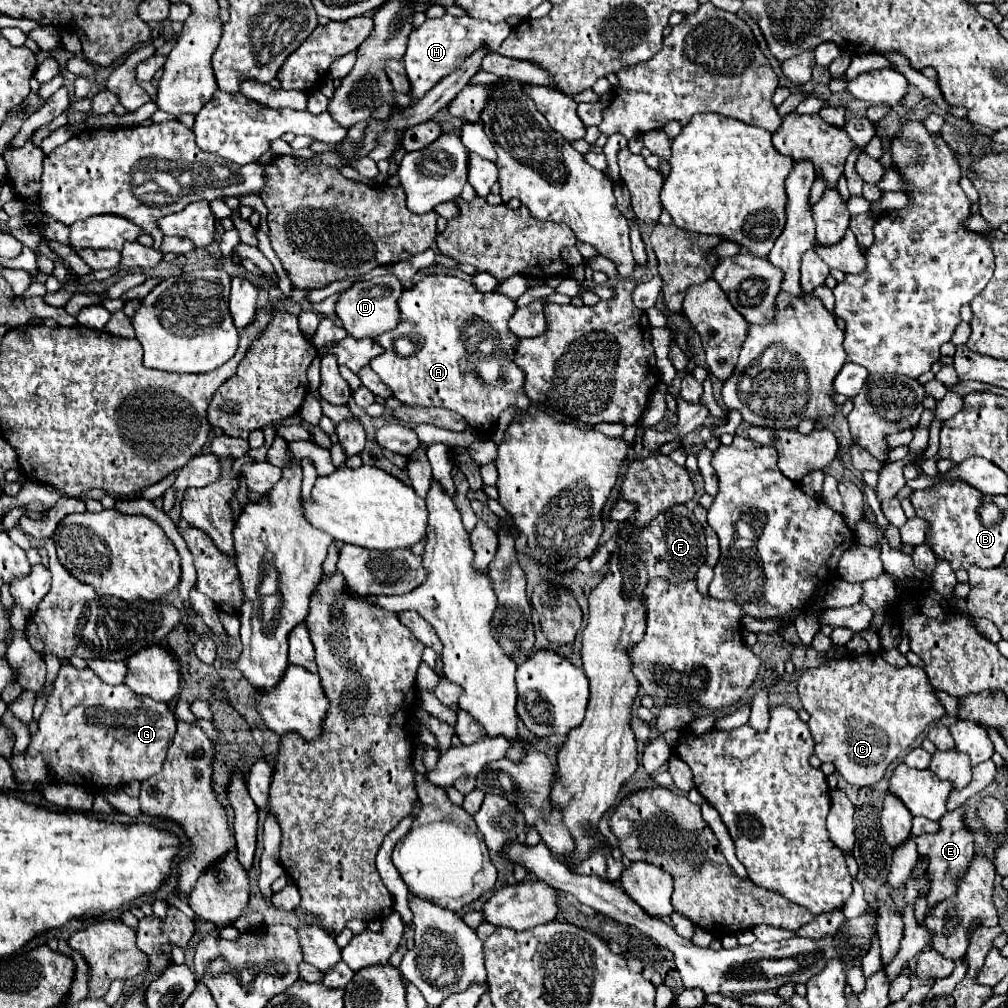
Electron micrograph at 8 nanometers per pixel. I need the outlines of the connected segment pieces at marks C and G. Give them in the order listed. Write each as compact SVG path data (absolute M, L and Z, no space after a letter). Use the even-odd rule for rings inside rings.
M877 653L845 655L841 659L829 659L821 667L807 669L799 679L797 691L805 711L811 715L809 727L817 741L815 755L821 761L833 763L837 773L847 783L857 787L877 783L885 775L889 763L897 759L897 755L905 751L927 725L939 721L945 715L945 707L939 703L925 671L919 665L897 669Z
M63 665L55 679L53 691L49 693L49 703L39 719L39 729L31 737L23 759L11 759L9 763L15 773L15 779L19 783L33 783L35 791L39 793L41 785L51 783L83 785L91 791L119 789L129 781L145 781L161 771L167 747L175 735L175 727L177 721L169 711L167 703L153 701L149 697L139 697L125 685L103 683L91 669L75 669L71 665Z

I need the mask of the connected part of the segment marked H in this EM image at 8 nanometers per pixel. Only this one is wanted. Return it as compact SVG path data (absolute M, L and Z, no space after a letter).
M443 15L439 19L427 19L421 27L413 29L409 35L407 51L403 55L403 65L407 71L407 79L411 83L411 105L419 101L431 87L435 87L443 77L453 73L469 55L473 55L477 49L487 49L489 53L495 53L501 43L511 33L511 27L507 23L487 23L487 21L475 21L471 17L453 17Z

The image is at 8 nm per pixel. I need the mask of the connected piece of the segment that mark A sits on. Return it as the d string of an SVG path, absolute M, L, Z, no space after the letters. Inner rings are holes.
M429 275L413 289L405 289L401 293L399 325L379 335L377 343L383 345L385 353L371 359L371 369L381 377L381 381L389 387L389 391L401 391L399 399L403 403L451 409L463 419L467 419L469 427L473 429L481 427L483 433L493 433L501 411L509 407L527 409L531 405L529 397L523 391L525 375L513 361L517 335L507 325L513 311L515 301L509 299L507 295L477 293L473 285L463 279ZM403 343L409 343L411 351L401 351Z

